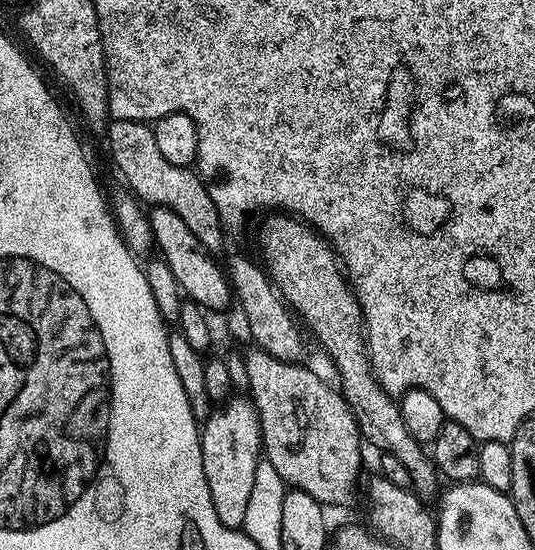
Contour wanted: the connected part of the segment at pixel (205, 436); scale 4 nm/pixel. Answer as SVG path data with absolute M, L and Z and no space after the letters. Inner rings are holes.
M239 395L229 397L217 409L202 425L202 467L206 471L206 483L210 487L218 519L227 525L240 527L246 519L246 506L250 503L250 491L254 488L254 471L262 460L260 418L251 400L244 398L243 401Z

